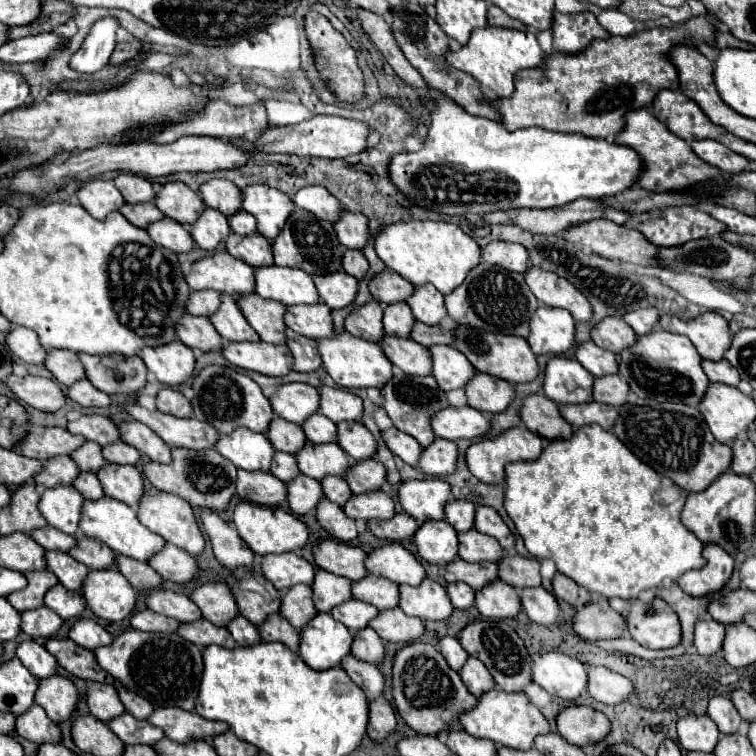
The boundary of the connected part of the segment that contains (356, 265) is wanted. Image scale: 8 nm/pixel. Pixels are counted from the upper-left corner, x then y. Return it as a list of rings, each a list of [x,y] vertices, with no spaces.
[[[345,251],[343,269],[353,277],[363,279],[367,275],[367,271],[369,271],[369,261],[361,251]]]

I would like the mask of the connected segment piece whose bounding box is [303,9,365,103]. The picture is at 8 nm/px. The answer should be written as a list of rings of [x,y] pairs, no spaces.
[[[313,9],[307,11],[303,23],[305,23],[305,33],[307,33],[307,39],[309,39],[309,45],[313,51],[315,67],[317,67],[323,83],[343,103],[357,103],[359,99],[363,99],[365,97],[365,77],[359,67],[355,49],[347,43],[347,39],[341,35],[341,31],[337,31],[327,17],[323,17],[321,13],[317,13]]]

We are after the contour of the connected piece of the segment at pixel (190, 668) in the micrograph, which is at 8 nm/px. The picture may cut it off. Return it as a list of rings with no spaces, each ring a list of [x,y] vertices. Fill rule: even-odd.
[[[125,631],[109,647],[95,649],[97,663],[111,673],[125,689],[141,695],[155,707],[181,707],[195,711],[199,683],[203,675],[203,653],[179,633]]]

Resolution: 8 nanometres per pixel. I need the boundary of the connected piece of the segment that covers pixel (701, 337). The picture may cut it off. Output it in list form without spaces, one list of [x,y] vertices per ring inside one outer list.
[[[715,311],[703,313],[691,321],[681,321],[679,317],[675,317],[671,313],[663,313],[659,325],[663,331],[689,337],[691,343],[697,347],[699,355],[703,359],[711,359],[711,361],[723,359],[723,355],[725,355],[727,347],[731,347],[731,339],[733,339],[727,319]]]

